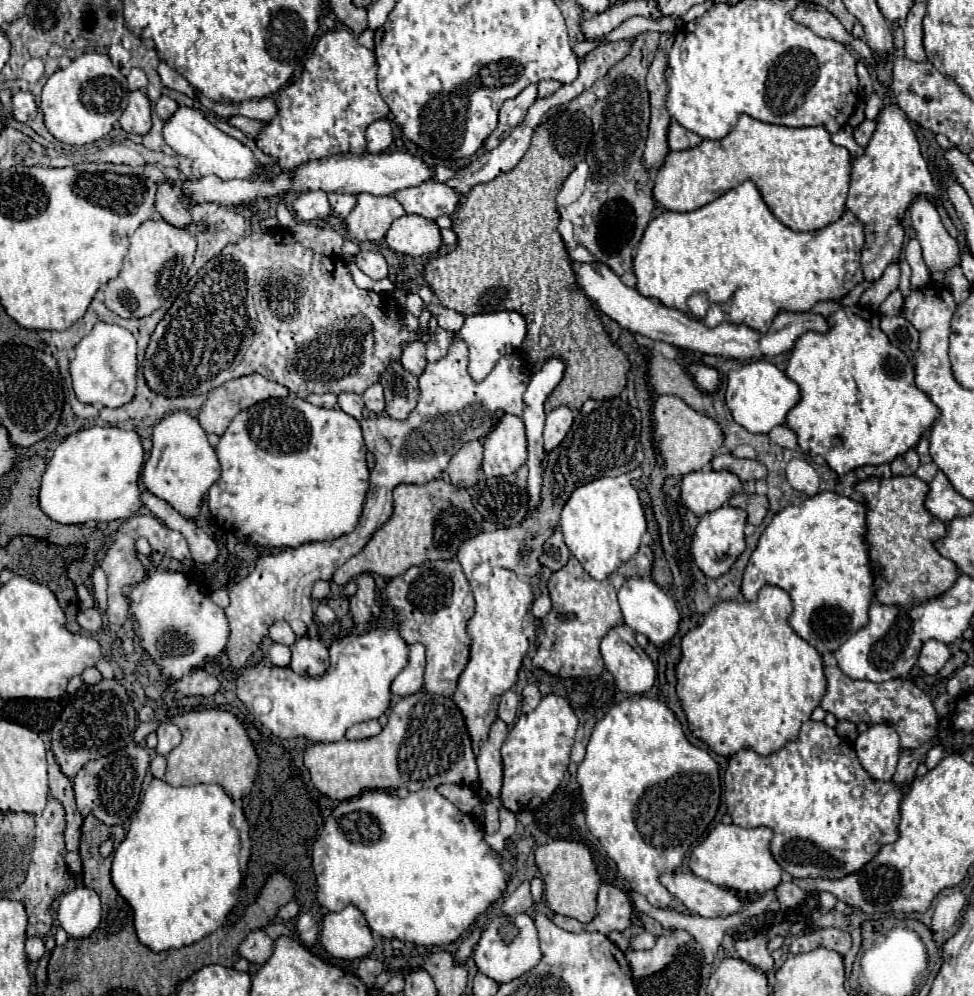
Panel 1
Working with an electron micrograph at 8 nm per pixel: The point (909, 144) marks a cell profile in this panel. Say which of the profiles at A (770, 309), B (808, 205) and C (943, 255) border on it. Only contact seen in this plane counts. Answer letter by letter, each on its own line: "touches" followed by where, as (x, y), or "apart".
A: touches (864, 238)
B: touches (848, 184)
C: touches (911, 201)

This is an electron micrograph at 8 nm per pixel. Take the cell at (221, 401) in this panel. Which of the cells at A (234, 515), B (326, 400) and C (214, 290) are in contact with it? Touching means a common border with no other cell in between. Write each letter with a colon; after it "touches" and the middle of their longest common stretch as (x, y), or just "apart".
A: touches (251, 406)
B: apart
C: touches (250, 374)

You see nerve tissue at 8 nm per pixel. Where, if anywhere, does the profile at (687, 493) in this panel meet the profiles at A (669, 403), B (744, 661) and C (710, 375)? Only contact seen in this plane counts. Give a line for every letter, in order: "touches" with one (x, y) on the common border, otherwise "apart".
A: touches (693, 472)
B: apart
C: apart

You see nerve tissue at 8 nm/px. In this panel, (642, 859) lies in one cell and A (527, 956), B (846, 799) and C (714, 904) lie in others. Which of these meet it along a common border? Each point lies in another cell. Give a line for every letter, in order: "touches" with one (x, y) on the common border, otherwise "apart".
A: apart
B: touches (721, 790)
C: touches (669, 891)

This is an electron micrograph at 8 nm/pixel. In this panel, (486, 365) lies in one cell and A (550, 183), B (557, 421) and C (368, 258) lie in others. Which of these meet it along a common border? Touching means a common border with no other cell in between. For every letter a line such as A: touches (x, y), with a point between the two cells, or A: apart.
A: touches (509, 310)
B: apart
C: apart

